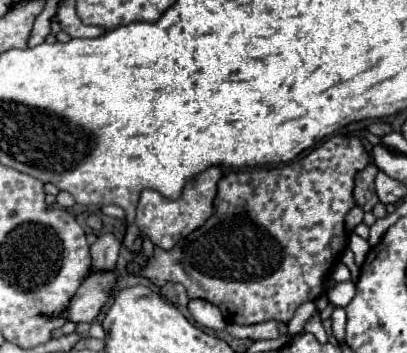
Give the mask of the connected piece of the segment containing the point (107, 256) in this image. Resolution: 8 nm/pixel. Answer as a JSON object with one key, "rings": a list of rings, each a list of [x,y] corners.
{"rings":[[[112,234],[98,236],[98,240],[90,246],[92,266],[86,276],[94,274],[94,272],[112,272],[116,268],[118,250],[120,250],[120,242]]]}

